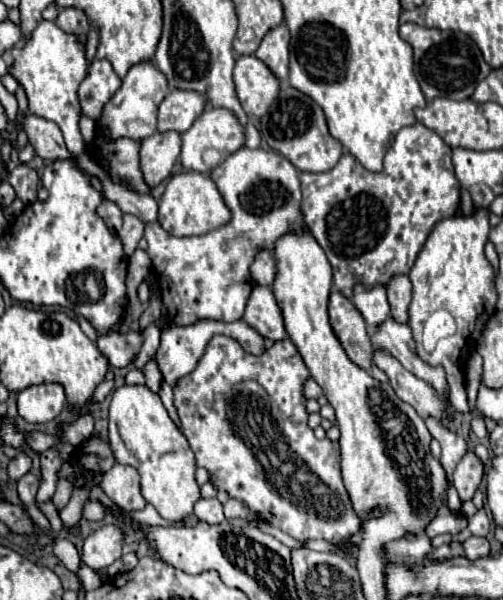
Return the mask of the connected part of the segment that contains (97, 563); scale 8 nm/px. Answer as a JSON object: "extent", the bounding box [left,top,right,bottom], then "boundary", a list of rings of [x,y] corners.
{"extent":[81,525,123,571],"boundary":[[[103,525],[85,539],[81,561],[93,571],[107,569],[113,561],[121,557],[123,533],[115,525]]]}

